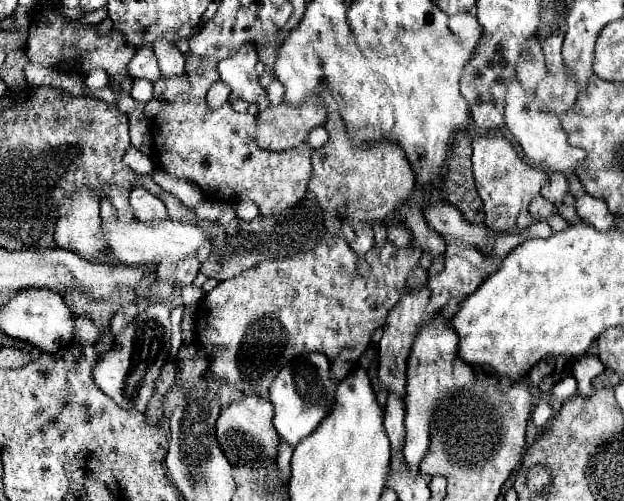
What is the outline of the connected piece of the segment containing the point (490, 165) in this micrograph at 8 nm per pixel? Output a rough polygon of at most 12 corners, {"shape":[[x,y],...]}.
{"shape":[[496,135],[472,141],[486,227],[508,233],[548,181]]}

